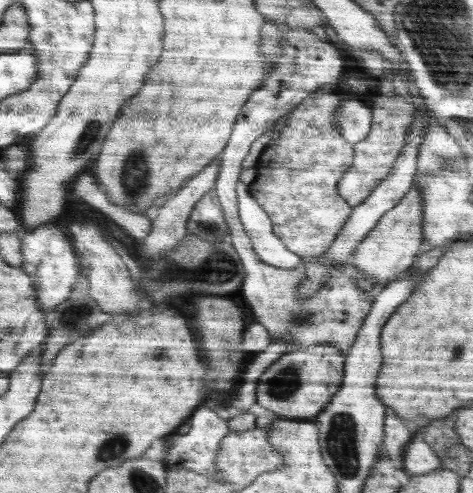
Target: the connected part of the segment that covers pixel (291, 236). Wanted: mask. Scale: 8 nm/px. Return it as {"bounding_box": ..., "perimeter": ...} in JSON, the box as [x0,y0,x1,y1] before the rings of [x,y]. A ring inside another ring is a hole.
{"bounding_box":[249,91,354,258],"perimeter":[[[337,91],[309,97],[297,105],[280,137],[262,151],[255,164],[256,180],[249,185],[250,194],[270,217],[274,234],[288,250],[303,258],[326,253],[352,213],[336,190],[338,180],[354,162],[354,144],[346,142],[334,121],[342,100],[342,92]]]}

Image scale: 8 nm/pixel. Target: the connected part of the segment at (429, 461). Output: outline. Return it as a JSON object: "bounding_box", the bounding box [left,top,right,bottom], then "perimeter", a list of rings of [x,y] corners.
{"bounding_box":[402,436,443,477],"perimeter":[[[415,436],[411,444],[406,446],[402,458],[402,469],[409,477],[430,474],[432,470],[438,470],[443,466],[440,458],[421,436]]]}

